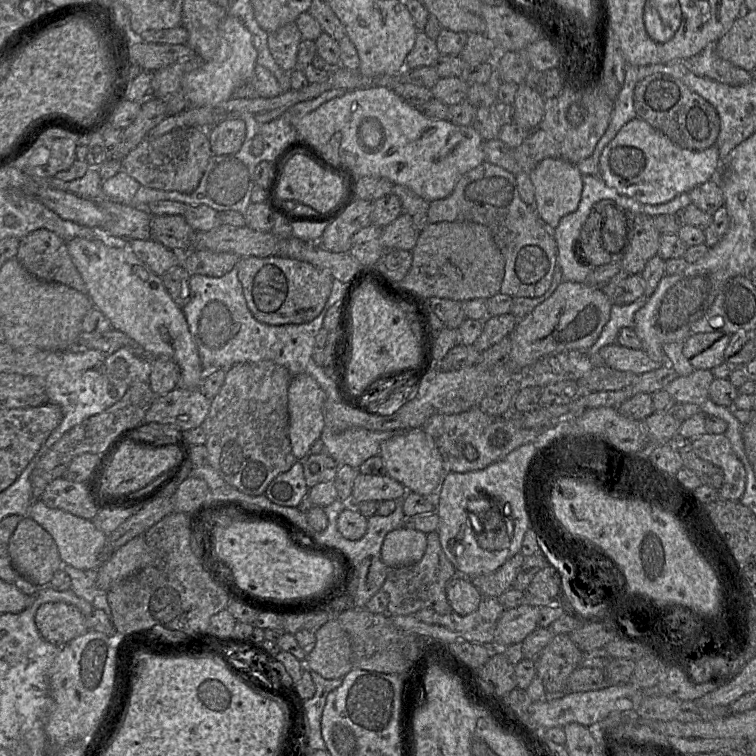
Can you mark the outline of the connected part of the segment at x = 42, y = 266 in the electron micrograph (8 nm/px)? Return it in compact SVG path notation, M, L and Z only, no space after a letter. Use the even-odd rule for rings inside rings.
M36 229L20 238L15 258L40 280L62 283L87 293L86 284L69 255L67 241L51 230Z

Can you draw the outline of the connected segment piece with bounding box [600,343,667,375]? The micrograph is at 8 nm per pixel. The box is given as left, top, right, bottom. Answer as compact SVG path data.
M613 343L613 344L602 347L600 349L600 357L601 357L601 363L603 363L604 365L610 368L613 368L619 371L633 372L637 375L641 375L643 373L658 369L662 364L667 364L667 363L658 363L652 360L643 349L630 349L630 348L619 345L618 343Z

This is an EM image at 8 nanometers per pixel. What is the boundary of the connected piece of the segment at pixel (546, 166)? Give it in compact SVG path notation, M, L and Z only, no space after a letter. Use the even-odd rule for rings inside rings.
M545 158L529 172L529 177L534 186L533 207L543 223L554 230L563 216L578 208L583 189L582 174L576 164L563 159Z

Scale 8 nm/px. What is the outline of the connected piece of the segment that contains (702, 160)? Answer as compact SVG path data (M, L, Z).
M636 117L627 122L603 149L599 158L599 176L608 187L620 194L645 204L663 204L711 179L716 178L720 182L720 166L719 151L715 145L702 151L681 148L646 121Z

